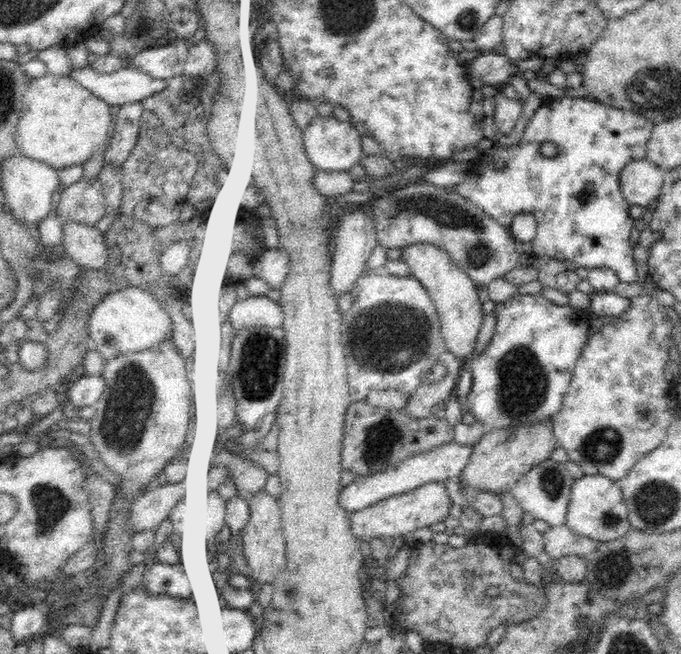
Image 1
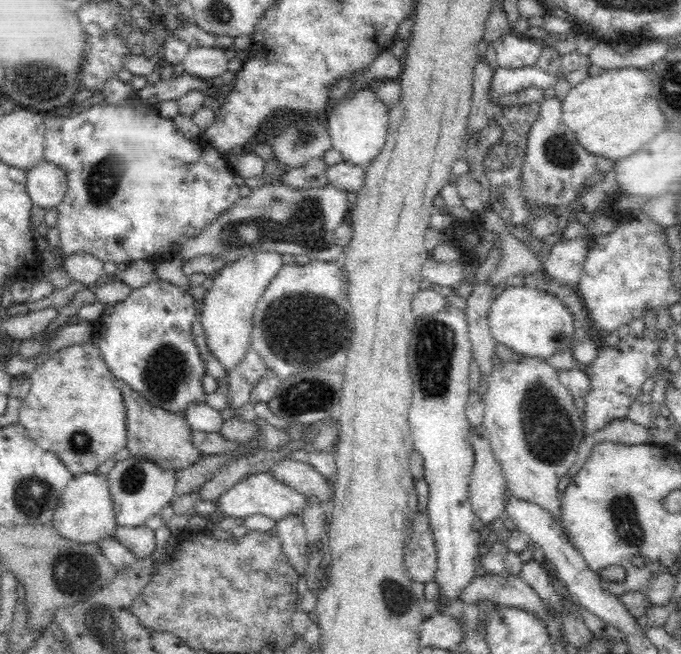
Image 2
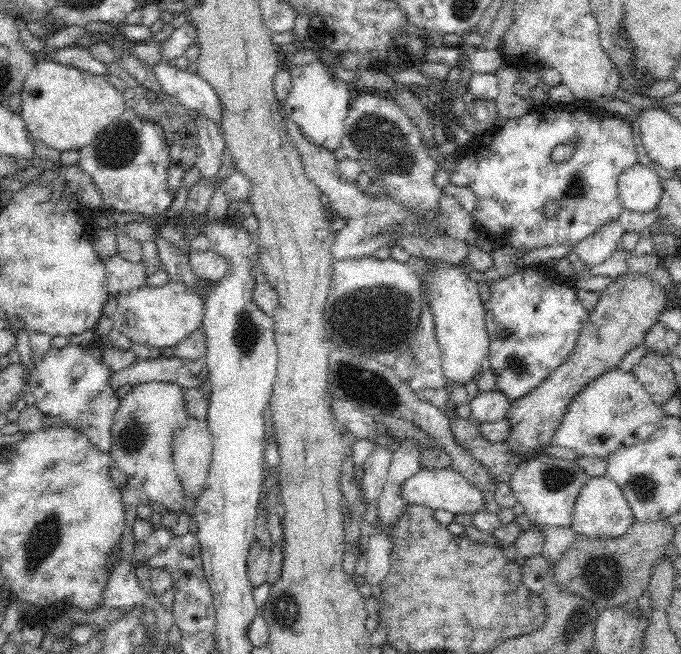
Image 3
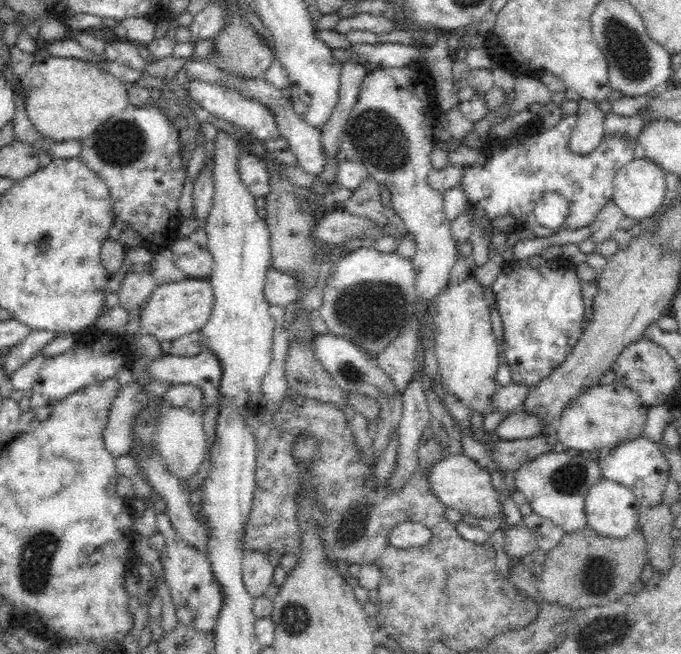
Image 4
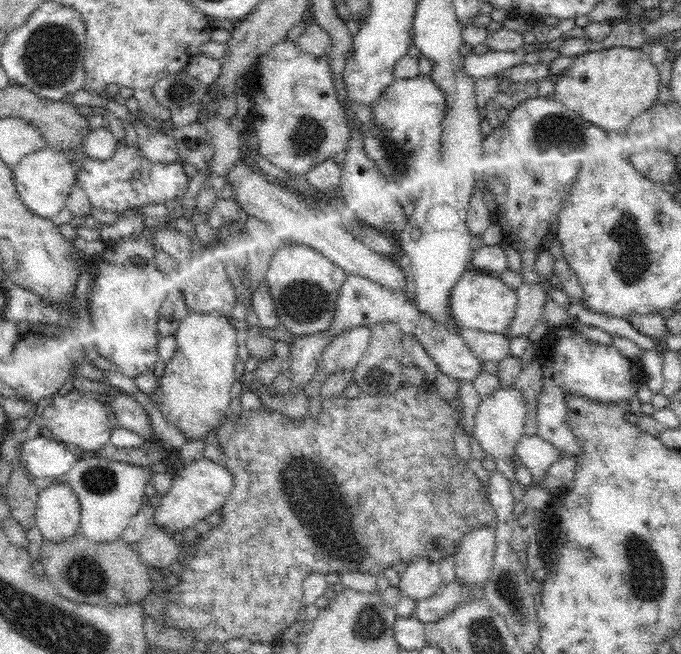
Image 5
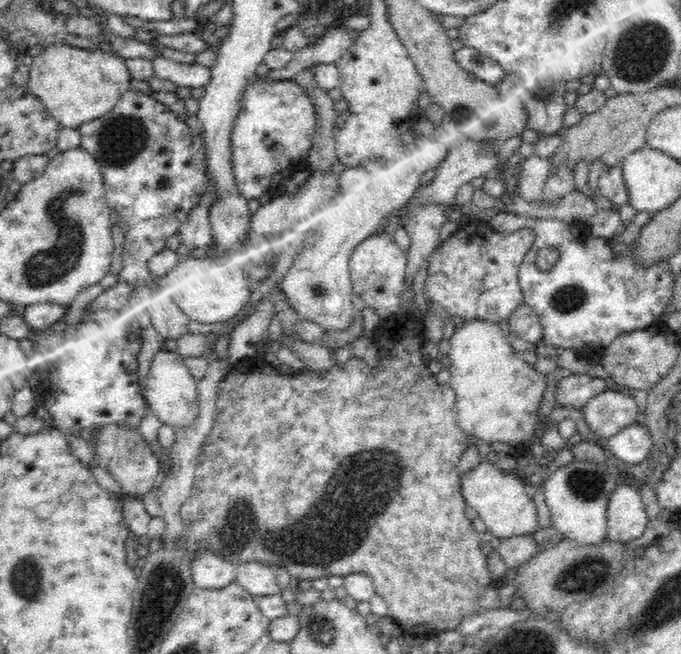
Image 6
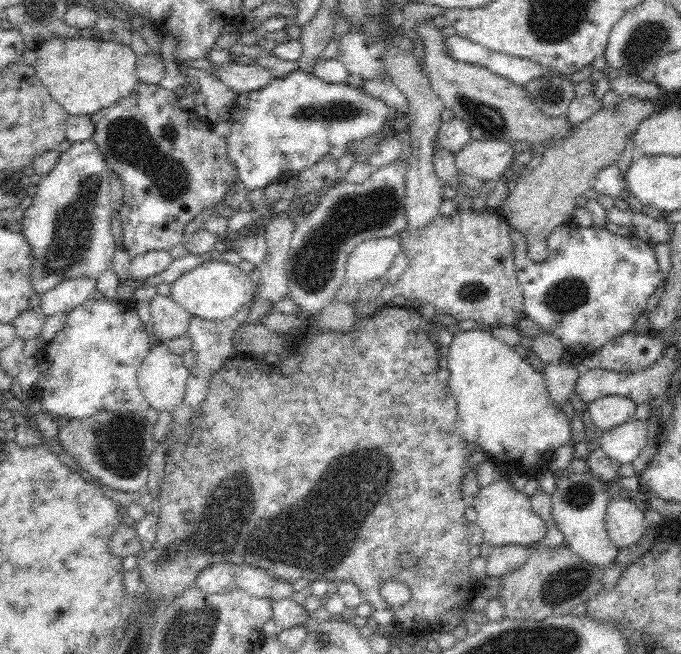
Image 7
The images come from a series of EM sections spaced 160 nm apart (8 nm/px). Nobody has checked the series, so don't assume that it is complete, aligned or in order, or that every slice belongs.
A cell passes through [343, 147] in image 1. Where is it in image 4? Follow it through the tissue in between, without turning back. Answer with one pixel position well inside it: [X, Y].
[314, 79]

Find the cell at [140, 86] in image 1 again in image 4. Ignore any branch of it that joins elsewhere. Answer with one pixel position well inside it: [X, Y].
[221, 101]

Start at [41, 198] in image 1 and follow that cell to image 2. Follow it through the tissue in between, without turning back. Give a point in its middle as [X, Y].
[649, 173]

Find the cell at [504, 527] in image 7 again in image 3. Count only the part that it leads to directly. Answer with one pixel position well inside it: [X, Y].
[448, 490]

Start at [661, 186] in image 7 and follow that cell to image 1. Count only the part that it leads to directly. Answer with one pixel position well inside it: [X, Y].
[641, 181]

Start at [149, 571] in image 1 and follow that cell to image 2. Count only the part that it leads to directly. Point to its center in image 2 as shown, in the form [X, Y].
[507, 590]

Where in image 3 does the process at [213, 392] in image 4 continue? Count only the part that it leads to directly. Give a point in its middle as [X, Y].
[186, 374]

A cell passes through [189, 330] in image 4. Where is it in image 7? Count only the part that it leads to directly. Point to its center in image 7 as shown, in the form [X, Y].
[216, 290]

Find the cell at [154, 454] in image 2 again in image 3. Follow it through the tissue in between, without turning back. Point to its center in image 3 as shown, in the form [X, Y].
[632, 305]

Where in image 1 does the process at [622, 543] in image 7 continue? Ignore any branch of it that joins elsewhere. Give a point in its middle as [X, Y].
[595, 509]

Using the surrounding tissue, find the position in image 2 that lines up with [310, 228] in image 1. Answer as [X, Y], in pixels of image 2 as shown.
[385, 228]

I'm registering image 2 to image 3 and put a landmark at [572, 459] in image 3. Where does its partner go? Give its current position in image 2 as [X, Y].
[108, 459]

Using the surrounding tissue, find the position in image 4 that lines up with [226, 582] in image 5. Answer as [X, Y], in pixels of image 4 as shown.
[450, 580]

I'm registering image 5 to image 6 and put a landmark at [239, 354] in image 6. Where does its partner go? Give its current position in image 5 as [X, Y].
[442, 359]

